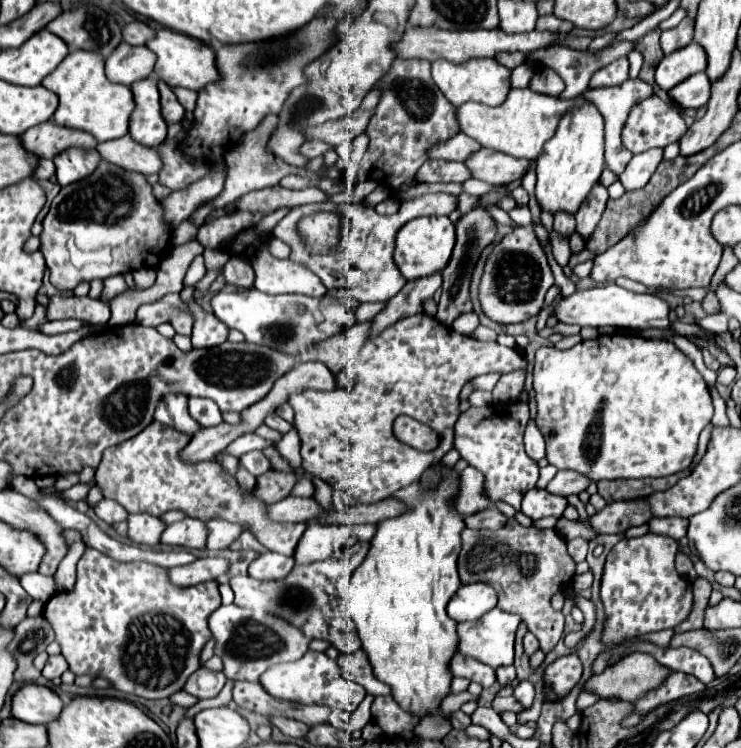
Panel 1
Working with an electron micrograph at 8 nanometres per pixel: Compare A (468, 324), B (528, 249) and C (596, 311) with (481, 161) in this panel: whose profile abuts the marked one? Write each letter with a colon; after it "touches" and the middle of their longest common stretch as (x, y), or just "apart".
A: apart
B: apart
C: apart

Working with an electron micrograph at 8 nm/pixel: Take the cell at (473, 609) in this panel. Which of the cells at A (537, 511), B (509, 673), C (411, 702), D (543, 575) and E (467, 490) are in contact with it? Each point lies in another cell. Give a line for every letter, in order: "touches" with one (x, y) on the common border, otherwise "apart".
A: apart
B: apart
C: touches (447, 605)
D: touches (487, 584)
E: apart

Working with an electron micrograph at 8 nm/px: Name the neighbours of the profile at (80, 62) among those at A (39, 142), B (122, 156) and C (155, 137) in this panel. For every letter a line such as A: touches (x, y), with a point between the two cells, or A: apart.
A: touches (76, 128)
B: touches (112, 138)
C: touches (132, 110)

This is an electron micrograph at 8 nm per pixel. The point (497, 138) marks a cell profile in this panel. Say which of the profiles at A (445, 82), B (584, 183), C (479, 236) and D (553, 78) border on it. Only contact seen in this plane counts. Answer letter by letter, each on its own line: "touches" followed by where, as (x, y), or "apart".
A: touches (486, 104)
B: touches (557, 127)
C: apart
D: touches (542, 92)

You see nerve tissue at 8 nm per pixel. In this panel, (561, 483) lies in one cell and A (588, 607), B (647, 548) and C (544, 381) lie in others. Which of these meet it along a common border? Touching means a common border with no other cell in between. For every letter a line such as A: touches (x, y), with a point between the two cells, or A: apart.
A: apart
B: apart
C: touches (576, 472)

